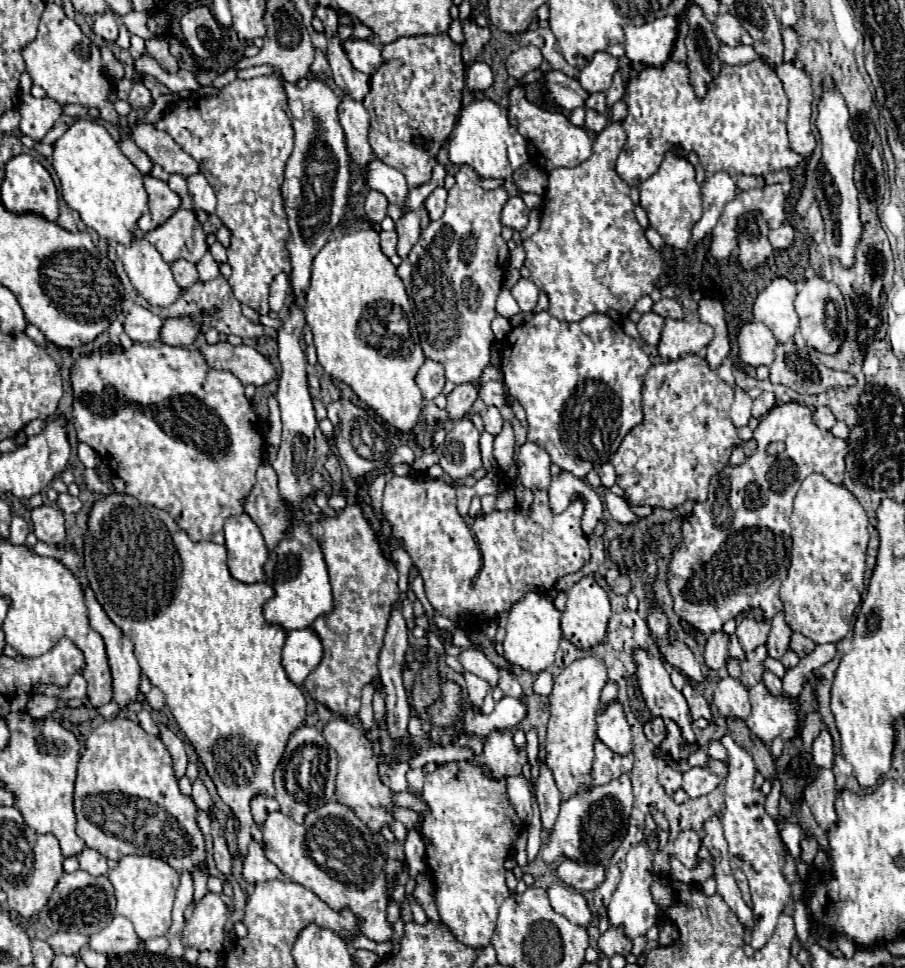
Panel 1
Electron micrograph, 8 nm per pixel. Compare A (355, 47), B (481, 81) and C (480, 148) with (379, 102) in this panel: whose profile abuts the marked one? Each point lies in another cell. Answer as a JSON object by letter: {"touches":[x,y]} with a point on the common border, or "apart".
{"A":{"touches":[381,64]},"B":{"touches":[464,77]},"C":{"touches":[454,123]}}

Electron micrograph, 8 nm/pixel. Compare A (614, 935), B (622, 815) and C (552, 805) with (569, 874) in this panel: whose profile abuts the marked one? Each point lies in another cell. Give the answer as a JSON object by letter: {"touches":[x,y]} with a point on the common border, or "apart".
{"A":"apart","B":{"touches":[585,863]},"C":"apart"}

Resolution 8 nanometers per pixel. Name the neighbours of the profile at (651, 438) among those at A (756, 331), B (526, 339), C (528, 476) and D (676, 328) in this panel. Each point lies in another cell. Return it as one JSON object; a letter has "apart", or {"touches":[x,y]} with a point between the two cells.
{"A":"apart","B":{"touches":[641,411]},"C":"apart","D":{"touches":[682,355]}}

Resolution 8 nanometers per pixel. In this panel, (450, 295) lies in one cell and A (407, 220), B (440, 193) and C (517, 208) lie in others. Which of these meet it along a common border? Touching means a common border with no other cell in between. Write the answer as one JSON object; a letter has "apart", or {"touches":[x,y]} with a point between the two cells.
{"A":{"touches":[413,246]},"B":{"touches":[444,209]},"C":{"touches":[500,212]}}

